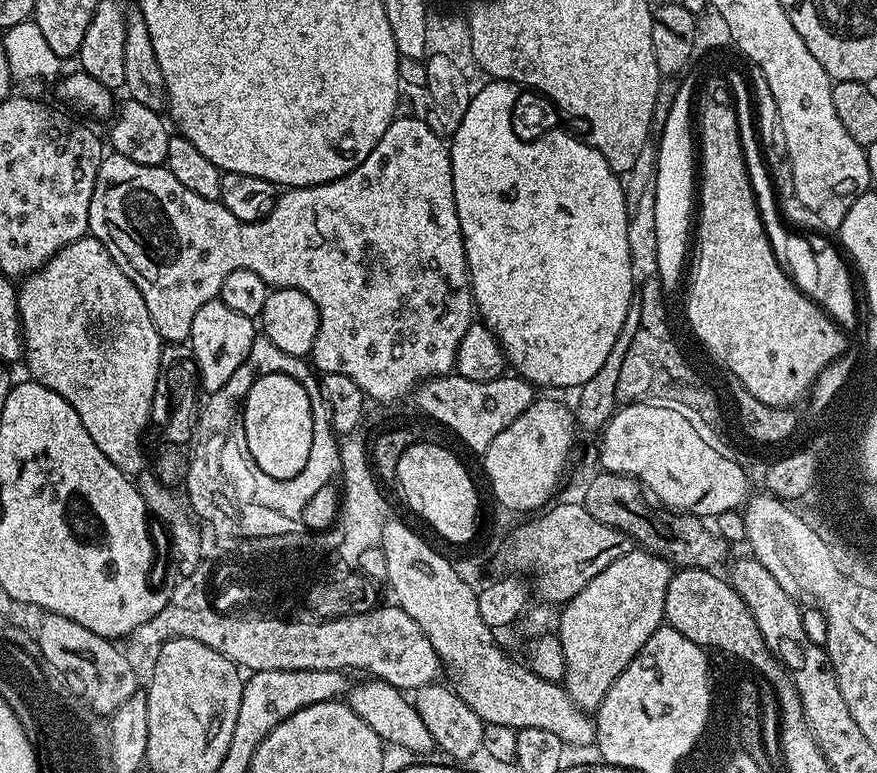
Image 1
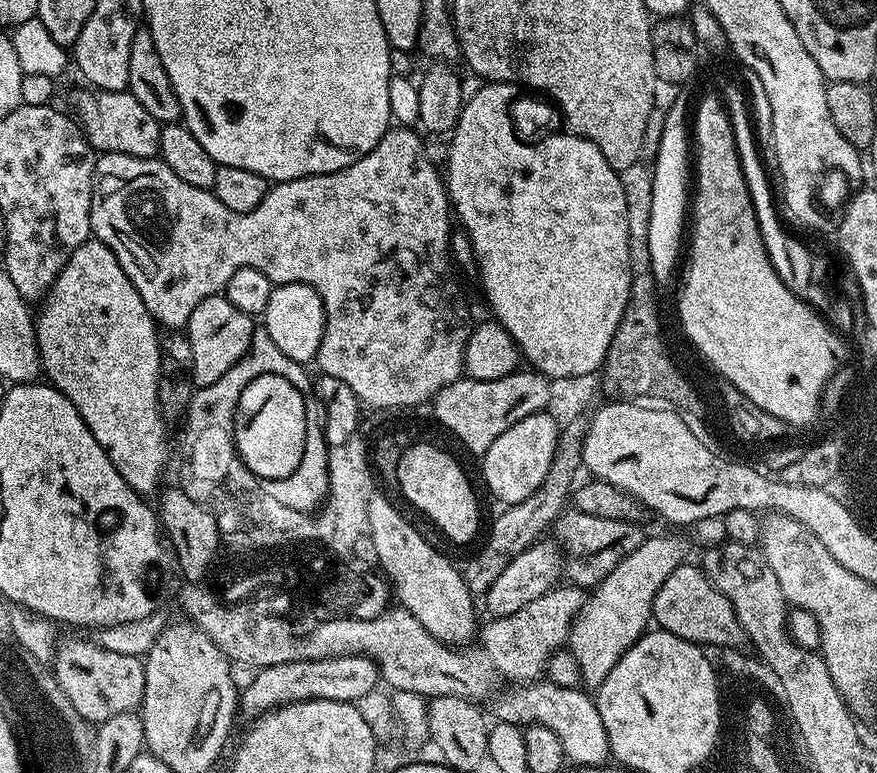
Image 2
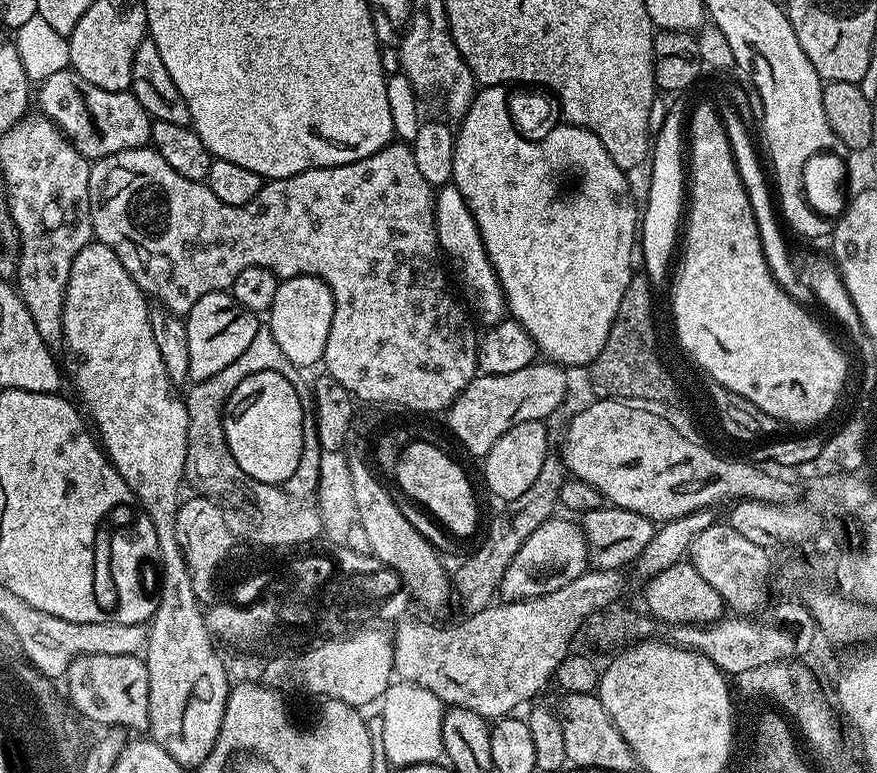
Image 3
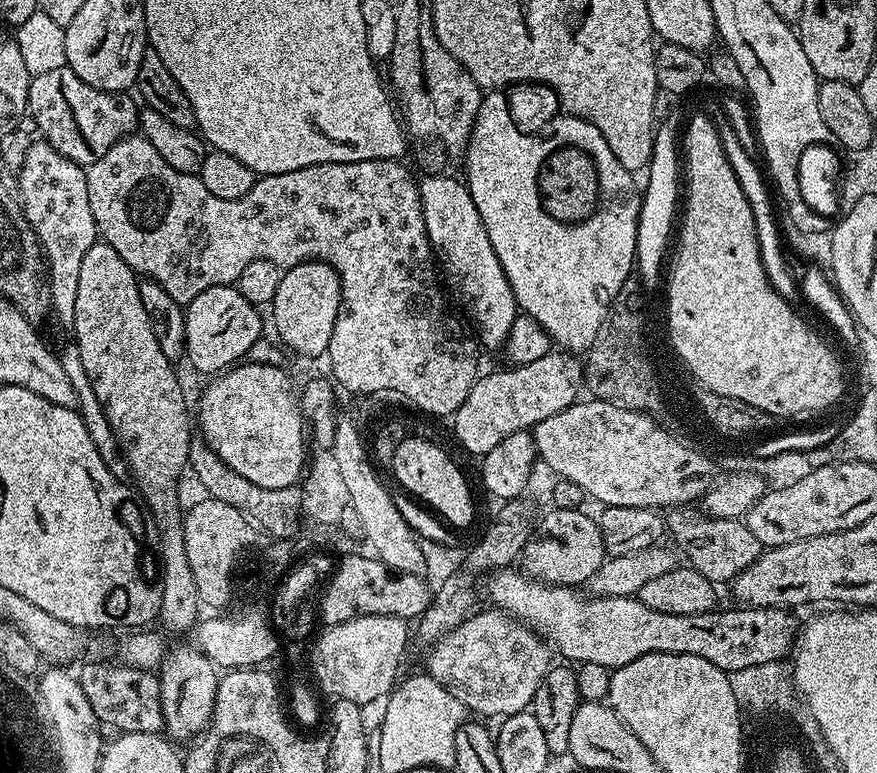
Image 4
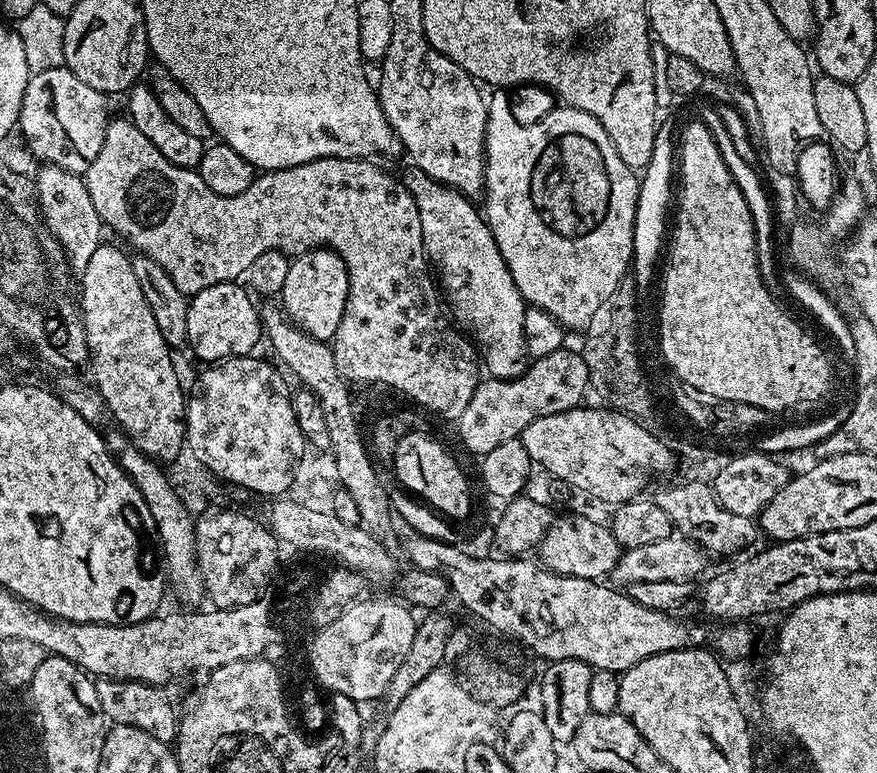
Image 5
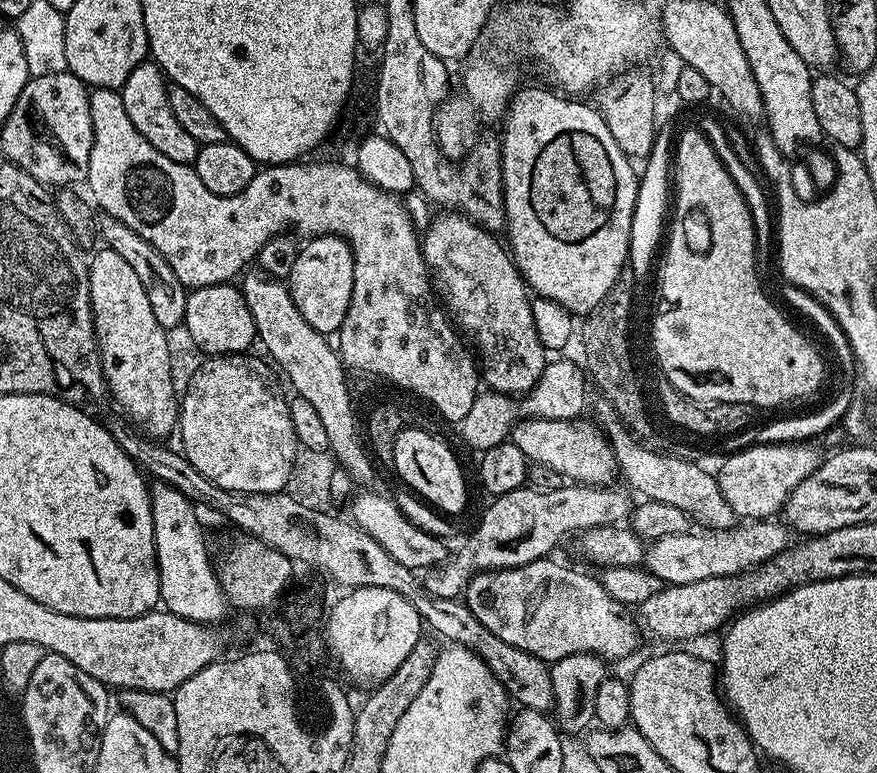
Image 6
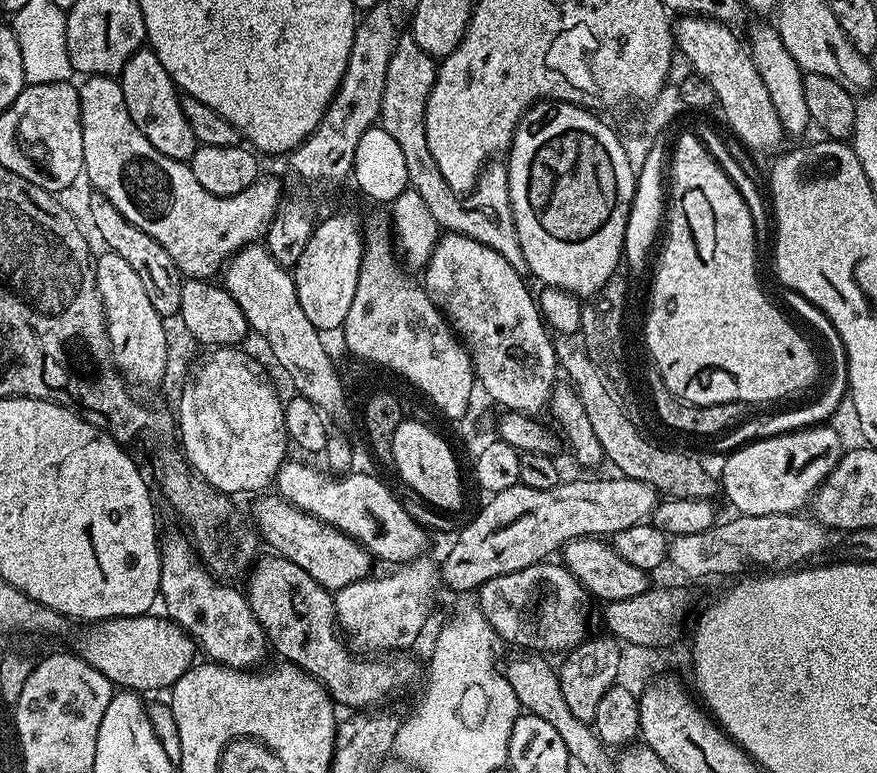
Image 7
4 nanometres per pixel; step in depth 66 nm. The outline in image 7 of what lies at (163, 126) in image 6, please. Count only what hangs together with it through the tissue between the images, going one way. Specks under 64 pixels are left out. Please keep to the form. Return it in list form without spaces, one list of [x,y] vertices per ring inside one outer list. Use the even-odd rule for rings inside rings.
[[[139,48],[128,59],[118,79],[122,86],[126,110],[130,118],[134,118],[134,126],[138,126],[142,134],[146,134],[146,142],[150,142],[150,146],[154,146],[158,154],[166,154],[166,158],[191,161],[198,145],[194,138],[194,130],[190,130],[190,122],[186,122],[186,114],[182,114],[181,93],[170,74],[166,74],[166,66],[158,62],[151,48]]]

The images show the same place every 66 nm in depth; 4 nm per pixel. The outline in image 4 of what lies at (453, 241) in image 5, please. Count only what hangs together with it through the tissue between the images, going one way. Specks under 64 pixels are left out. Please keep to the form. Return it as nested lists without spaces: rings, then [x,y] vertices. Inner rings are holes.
[[[424,174],[418,180],[422,218],[426,222],[432,254],[451,299],[456,299],[476,323],[475,335],[479,343],[500,350],[518,315],[514,290],[510,290],[494,246],[490,246],[490,234],[486,234],[486,226],[482,226],[482,214],[478,214],[478,206],[474,206],[474,198],[470,198],[467,183],[446,175]]]

